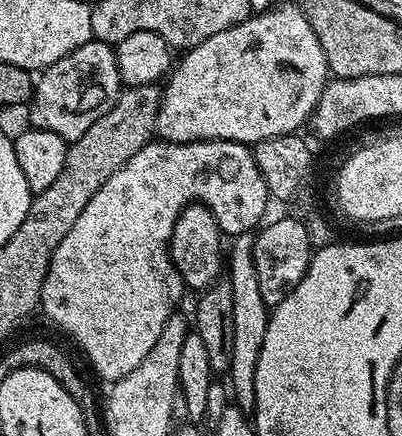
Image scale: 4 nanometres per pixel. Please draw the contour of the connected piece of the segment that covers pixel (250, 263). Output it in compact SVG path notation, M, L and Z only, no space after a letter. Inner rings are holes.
M242 233L239 236L228 247L228 278L232 285L232 365L228 372L228 387L233 402L242 411L250 413L256 397L256 361L260 361L260 349L264 349L264 333L268 333L271 308L266 306L260 293L260 277L254 260L254 235Z

